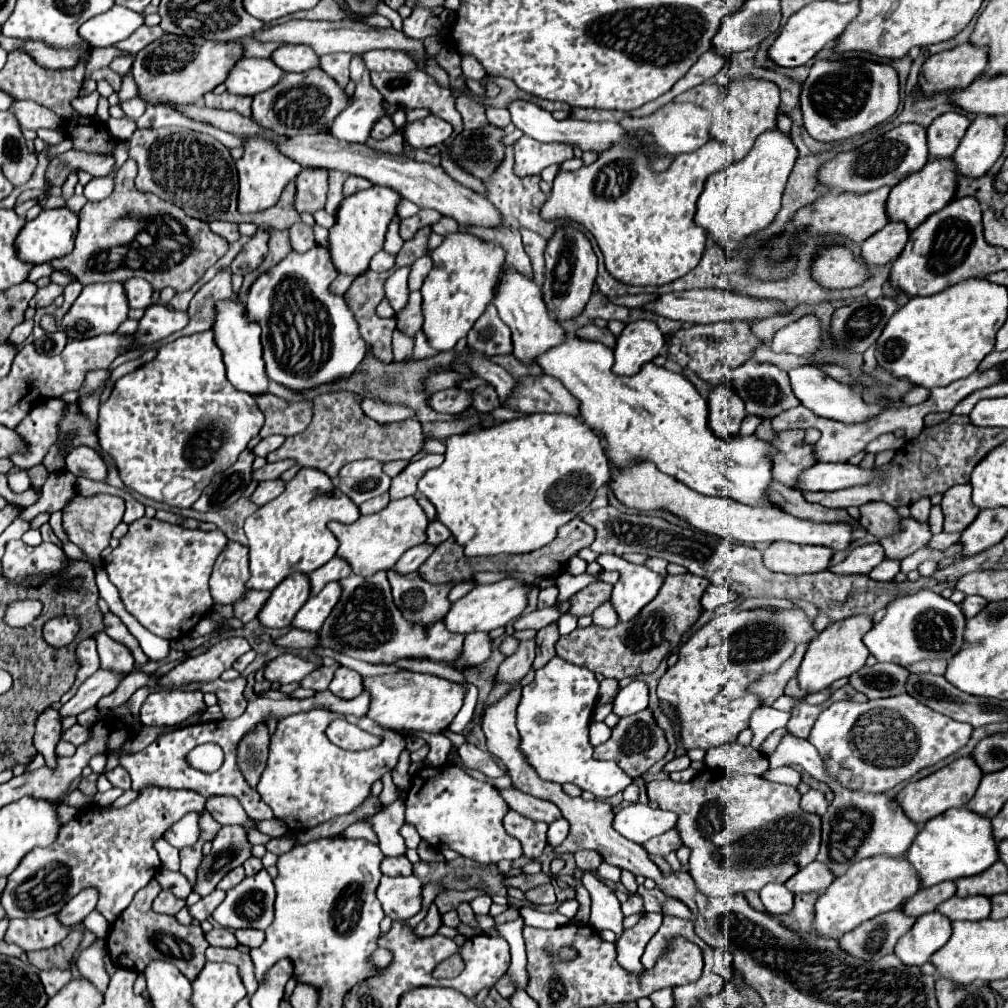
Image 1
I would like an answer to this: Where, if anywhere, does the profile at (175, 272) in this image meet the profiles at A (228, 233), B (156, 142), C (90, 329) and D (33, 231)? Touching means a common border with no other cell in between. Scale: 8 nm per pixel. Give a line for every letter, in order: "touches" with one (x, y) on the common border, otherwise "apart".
A: touches (218, 235)
B: touches (161, 197)
C: touches (103, 282)
D: touches (73, 241)

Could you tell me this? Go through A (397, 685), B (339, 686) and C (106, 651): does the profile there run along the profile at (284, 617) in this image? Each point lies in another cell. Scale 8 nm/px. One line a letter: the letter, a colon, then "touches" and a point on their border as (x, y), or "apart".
A: apart
B: apart
C: apart

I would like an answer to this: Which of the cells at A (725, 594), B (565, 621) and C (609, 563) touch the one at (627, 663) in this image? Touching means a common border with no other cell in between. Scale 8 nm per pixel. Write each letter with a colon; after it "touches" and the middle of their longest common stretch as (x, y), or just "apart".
A: touches (702, 596)
B: touches (569, 633)
C: touches (647, 603)

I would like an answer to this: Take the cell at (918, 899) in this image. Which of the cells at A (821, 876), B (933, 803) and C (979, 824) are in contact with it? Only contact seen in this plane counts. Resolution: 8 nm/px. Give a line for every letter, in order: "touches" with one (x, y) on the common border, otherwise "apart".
A: apart
B: apart
C: touches (938, 883)

